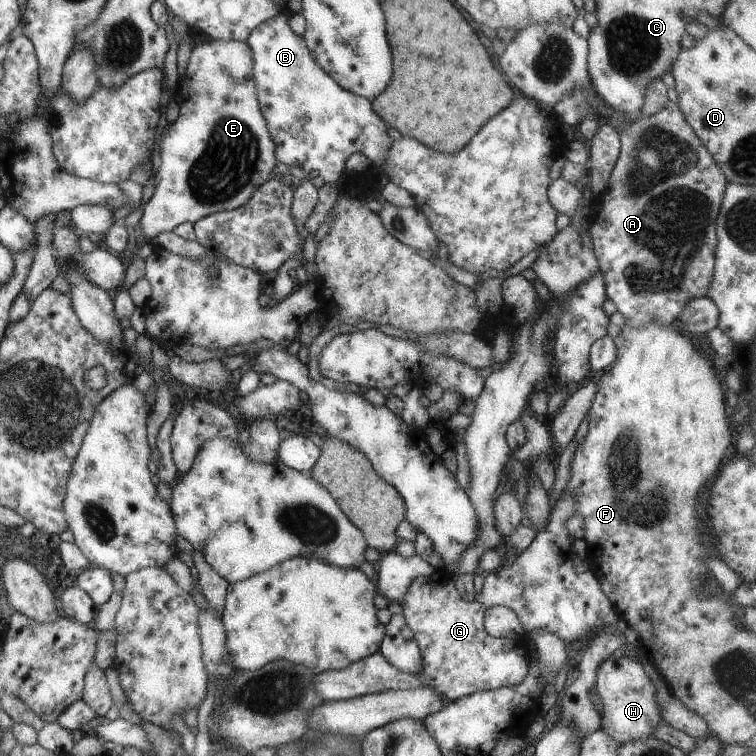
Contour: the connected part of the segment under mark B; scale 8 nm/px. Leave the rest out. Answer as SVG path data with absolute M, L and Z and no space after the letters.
M277 13L275 16L263 20L257 24L249 33L245 42L251 51L251 78L255 84L257 102L261 116L267 124L267 130L275 146L274 156L277 162L287 166L287 174L295 176L297 180L307 179L307 174L311 170L317 172L323 184L333 184L340 178L340 174L345 170L345 160L354 152L361 153L368 158L373 168L379 174L385 174L381 170L383 160L387 156L387 150L391 146L391 138L387 134L387 124L373 112L370 100L355 96L339 88L311 58L309 49L302 36L293 33L287 24L287 15Z

